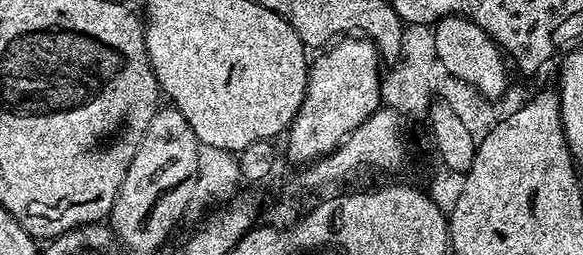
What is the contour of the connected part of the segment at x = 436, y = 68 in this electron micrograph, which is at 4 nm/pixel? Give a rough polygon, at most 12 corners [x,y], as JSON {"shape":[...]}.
{"shape":[[408,25],[384,75],[384,107],[426,113],[443,99],[476,140],[499,117],[444,67],[433,26]]}

